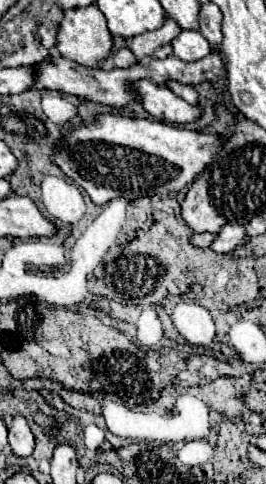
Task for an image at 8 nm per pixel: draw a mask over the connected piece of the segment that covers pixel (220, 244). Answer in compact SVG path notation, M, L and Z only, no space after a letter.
M226 224L218 238L212 242L212 250L214 252L234 252L238 246L244 246L248 240L248 234L246 234L246 228L240 226L240 224Z

